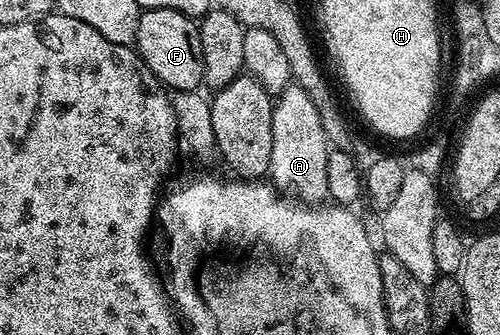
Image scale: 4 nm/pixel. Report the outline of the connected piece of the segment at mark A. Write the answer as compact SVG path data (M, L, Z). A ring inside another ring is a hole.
M286 88L277 97L272 114L272 162L268 180L279 193L291 192L306 202L322 202L328 197L328 143L320 114L304 89Z

